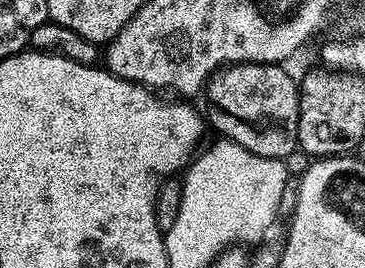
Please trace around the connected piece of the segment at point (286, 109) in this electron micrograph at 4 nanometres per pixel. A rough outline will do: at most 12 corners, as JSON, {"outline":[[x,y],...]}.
{"outline":[[229,63],[206,121],[263,157],[298,149],[300,90],[283,64]]}

